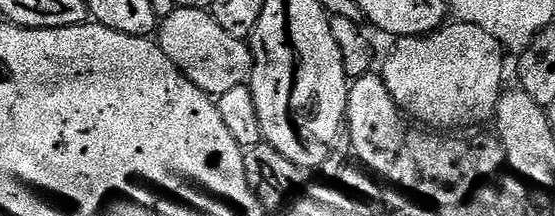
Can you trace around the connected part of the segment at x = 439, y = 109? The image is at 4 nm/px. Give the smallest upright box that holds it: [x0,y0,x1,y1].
[382,20,506,132]

